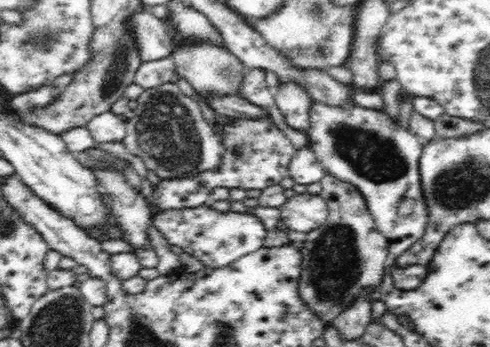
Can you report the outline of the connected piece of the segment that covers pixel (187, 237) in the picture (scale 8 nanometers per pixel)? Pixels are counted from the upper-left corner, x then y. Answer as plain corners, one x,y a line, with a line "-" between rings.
196,206
195,208
182,208
175,210
160,211
153,216
152,224
167,239
169,245
178,246
183,249
183,253
190,254
201,261
207,269
225,269
233,265
239,258
247,254
259,251
265,242
268,230
259,217
254,214
243,212
220,212
217,206

